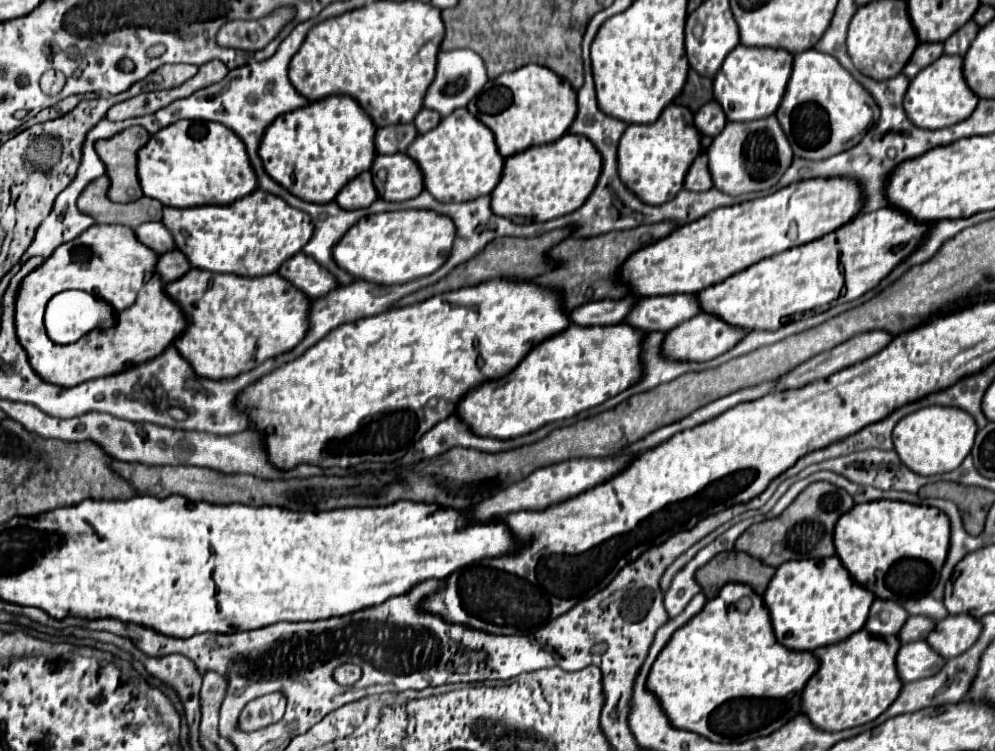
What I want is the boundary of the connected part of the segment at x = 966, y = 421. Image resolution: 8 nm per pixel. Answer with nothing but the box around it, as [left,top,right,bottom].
[894,407,976,475]

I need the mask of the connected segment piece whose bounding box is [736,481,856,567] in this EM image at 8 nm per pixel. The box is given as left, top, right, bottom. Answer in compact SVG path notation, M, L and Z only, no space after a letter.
M818 481L808 485L794 503L776 519L762 521L752 525L742 539L736 541L736 551L744 551L752 557L762 559L766 565L780 567L792 559L814 559L814 557L832 557L836 555L834 547L834 527L838 519L854 507L854 499L844 489L828 483Z

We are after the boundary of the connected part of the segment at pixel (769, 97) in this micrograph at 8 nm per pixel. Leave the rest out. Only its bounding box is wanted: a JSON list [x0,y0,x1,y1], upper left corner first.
[714,45,794,121]

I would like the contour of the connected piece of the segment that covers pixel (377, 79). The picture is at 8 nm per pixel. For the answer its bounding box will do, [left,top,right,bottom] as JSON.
[290,1,442,127]

